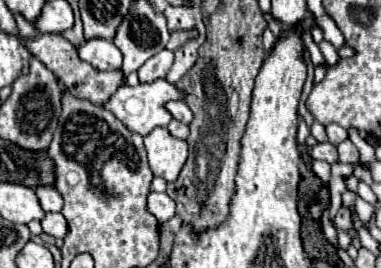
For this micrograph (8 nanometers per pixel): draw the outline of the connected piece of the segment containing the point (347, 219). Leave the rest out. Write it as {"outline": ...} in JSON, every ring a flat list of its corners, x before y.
{"outline":[[343,204,343,206,339,208,339,212,335,214,335,218,333,218,333,224,335,224,337,228,341,228,341,230,349,232,349,234,353,236,355,244,357,244,357,234,355,234,355,230,353,230,353,222,351,222,351,214,349,214,349,208,347,208,345,204]]}

